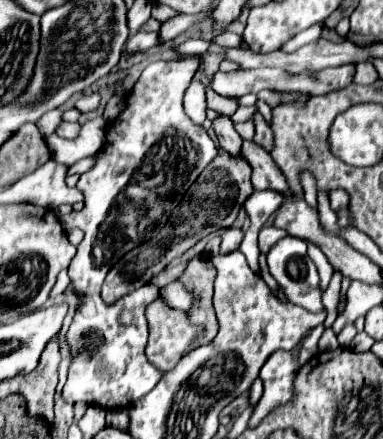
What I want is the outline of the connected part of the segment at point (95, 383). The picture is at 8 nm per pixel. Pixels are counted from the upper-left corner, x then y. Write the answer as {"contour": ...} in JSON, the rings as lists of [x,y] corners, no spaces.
{"contour":[[[184,58],[176,62],[152,62],[144,68],[134,90],[128,96],[126,110],[108,124],[106,144],[96,166],[84,172],[76,188],[84,194],[84,208],[80,212],[70,212],[62,216],[64,226],[78,226],[84,232],[84,240],[78,244],[78,252],[70,262],[68,276],[72,280],[74,292],[80,300],[72,326],[66,332],[66,342],[70,344],[70,368],[68,380],[62,390],[62,398],[70,404],[84,402],[100,408],[124,408],[148,394],[162,378],[146,354],[148,324],[144,310],[152,298],[158,296],[156,284],[146,284],[140,290],[120,298],[112,306],[106,306],[100,298],[100,286],[106,272],[116,262],[114,252],[130,252],[134,246],[158,236],[164,222],[148,222],[148,218],[138,218],[144,212],[124,212],[124,190],[132,174],[142,166],[144,158],[150,154],[152,146],[164,136],[176,132],[190,144],[190,174],[200,174],[208,160],[218,152],[216,144],[202,126],[194,124],[190,130],[190,118],[184,114],[182,96],[198,70],[198,58]]]}

